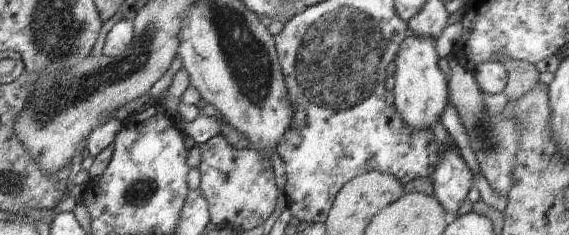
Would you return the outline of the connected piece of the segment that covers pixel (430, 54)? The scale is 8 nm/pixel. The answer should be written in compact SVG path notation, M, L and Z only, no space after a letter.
M410 32L400 44L399 52L394 58L394 103L397 112L402 116L402 122L418 131L431 129L437 122L441 122L443 110L450 102L448 81L437 65L440 57L435 47L435 40L429 37L418 37Z

